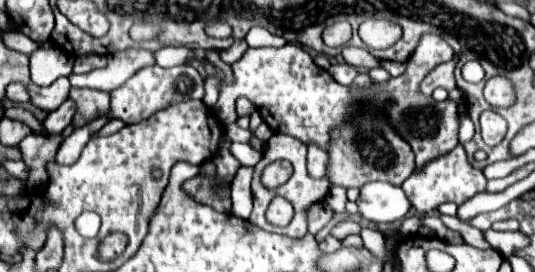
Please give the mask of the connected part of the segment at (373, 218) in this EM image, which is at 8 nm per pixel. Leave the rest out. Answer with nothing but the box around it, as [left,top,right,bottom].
[358,182,412,224]

